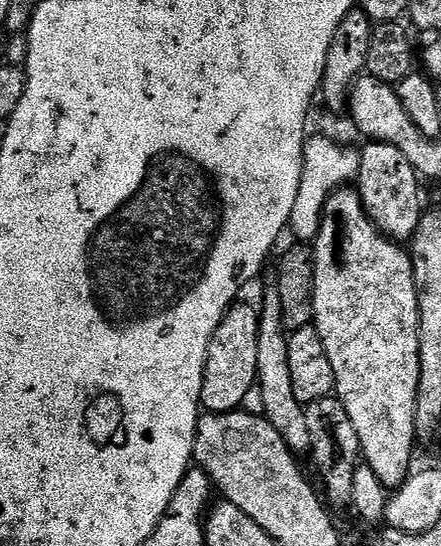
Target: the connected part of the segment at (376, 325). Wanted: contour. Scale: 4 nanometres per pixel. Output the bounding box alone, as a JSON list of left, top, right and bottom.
[311,186,421,490]

